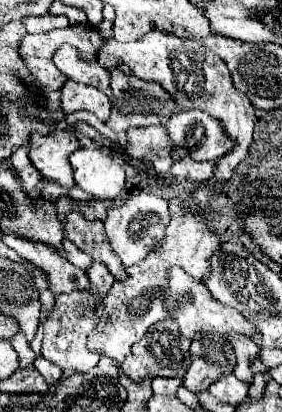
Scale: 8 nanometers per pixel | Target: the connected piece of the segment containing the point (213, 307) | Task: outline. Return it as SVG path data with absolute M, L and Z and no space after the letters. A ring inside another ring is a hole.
M173 266L169 270L169 276L171 276L171 280L169 280L169 290L167 290L167 302L179 306L177 310L173 310L173 320L177 320L181 334L185 338L191 338L191 354L203 356L211 362L225 362L223 360L223 344L227 342L225 334L229 330L237 330L237 332L243 332L249 336L253 332L251 322L241 318L241 314L237 310L223 306L219 300L215 300L205 284L195 282L179 266Z

